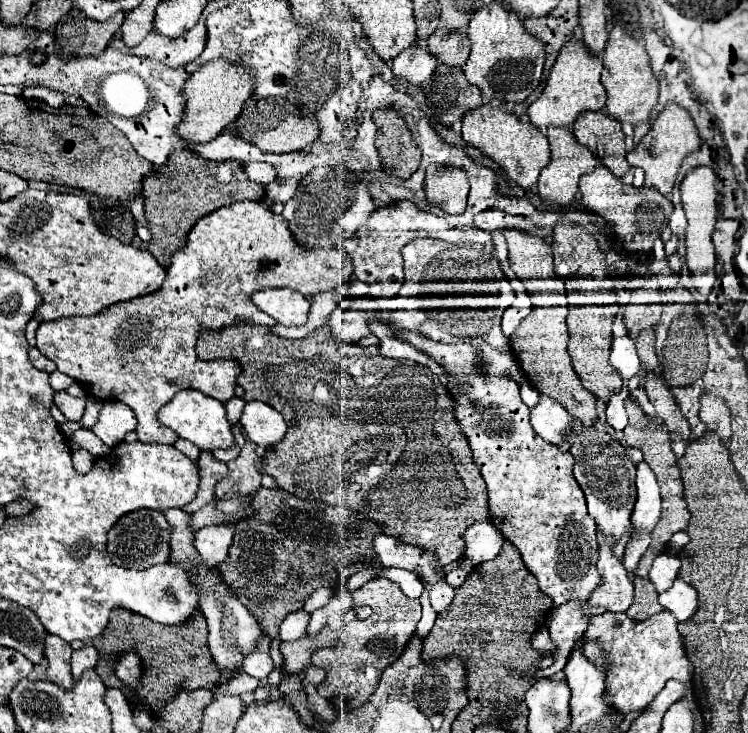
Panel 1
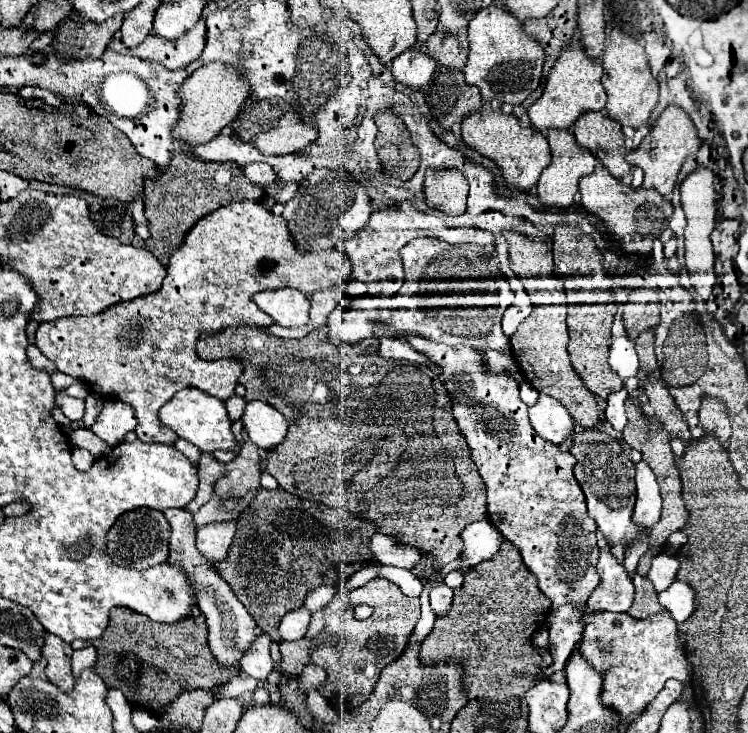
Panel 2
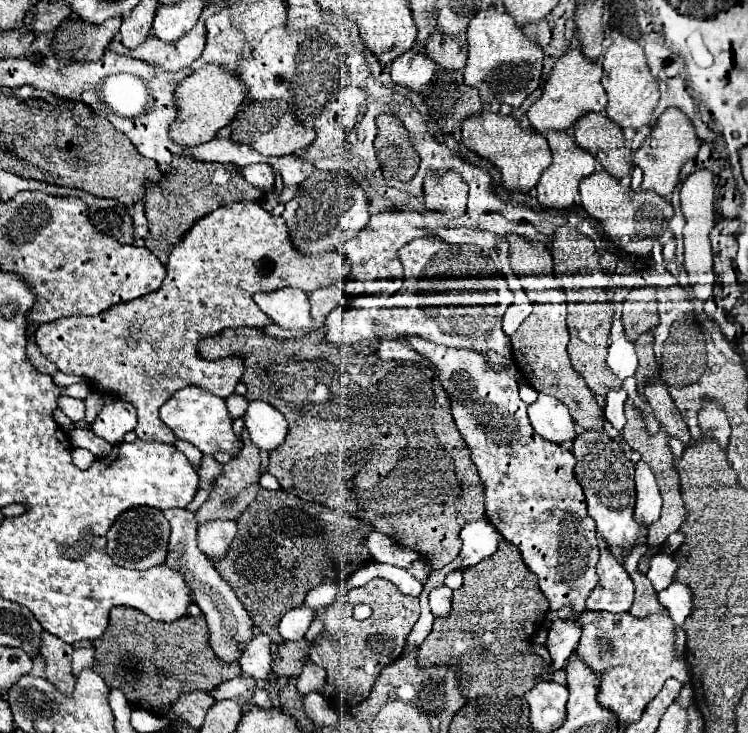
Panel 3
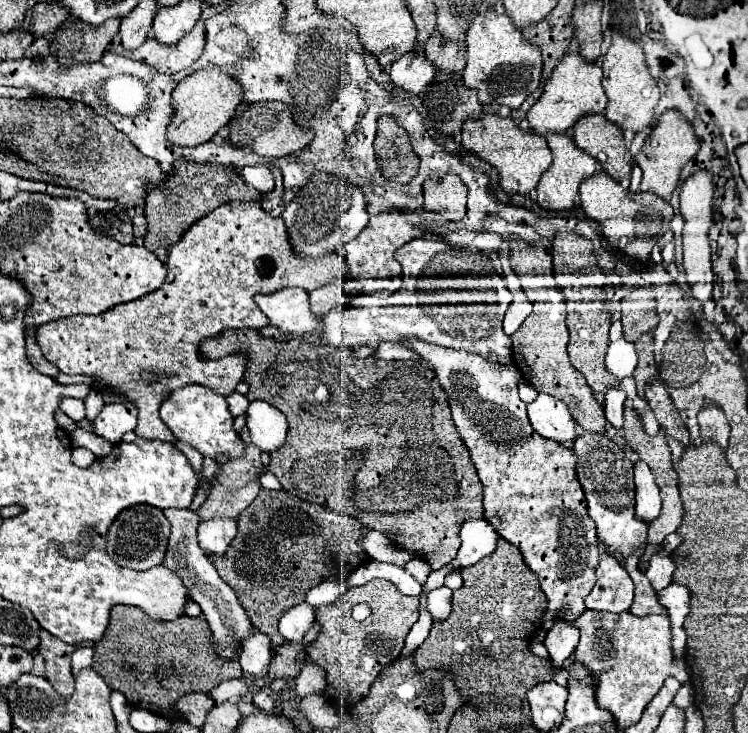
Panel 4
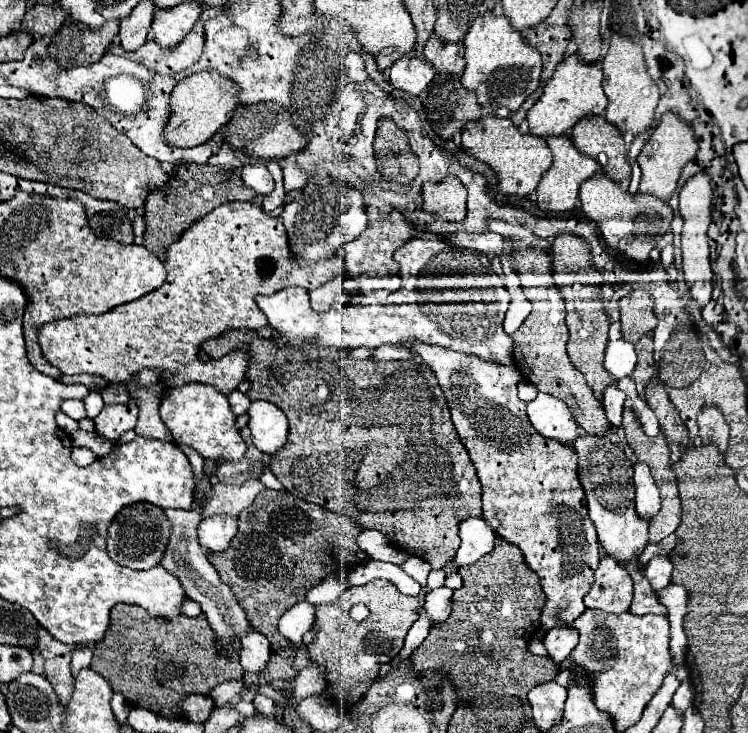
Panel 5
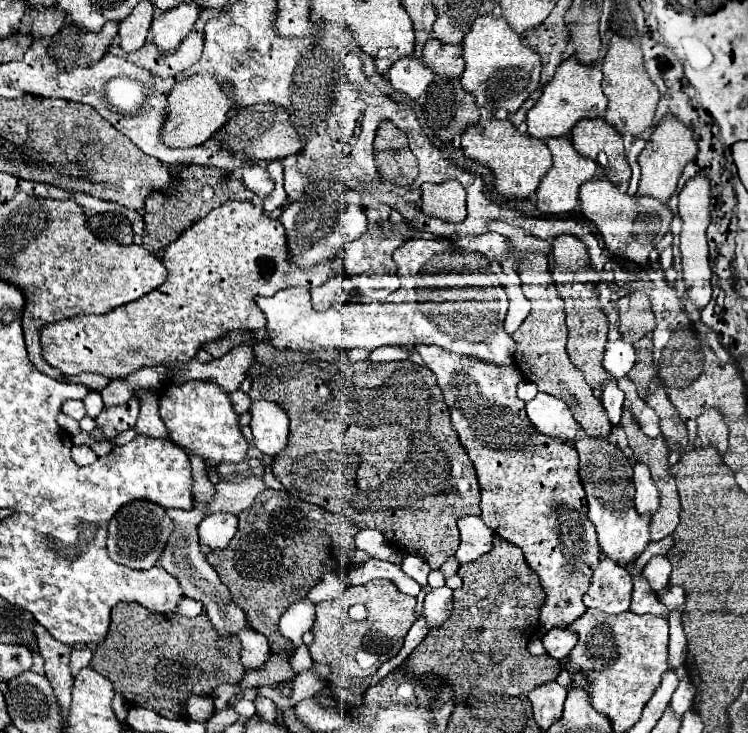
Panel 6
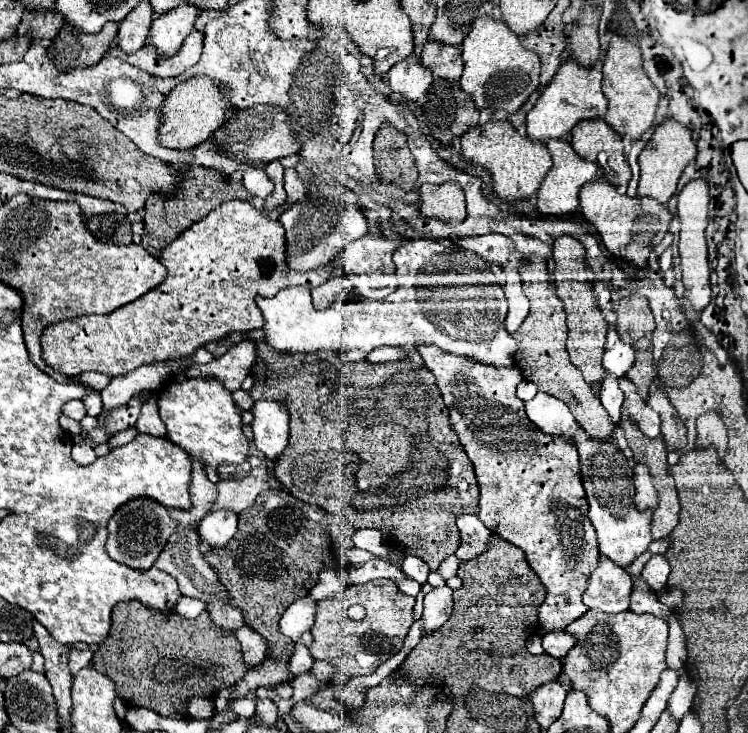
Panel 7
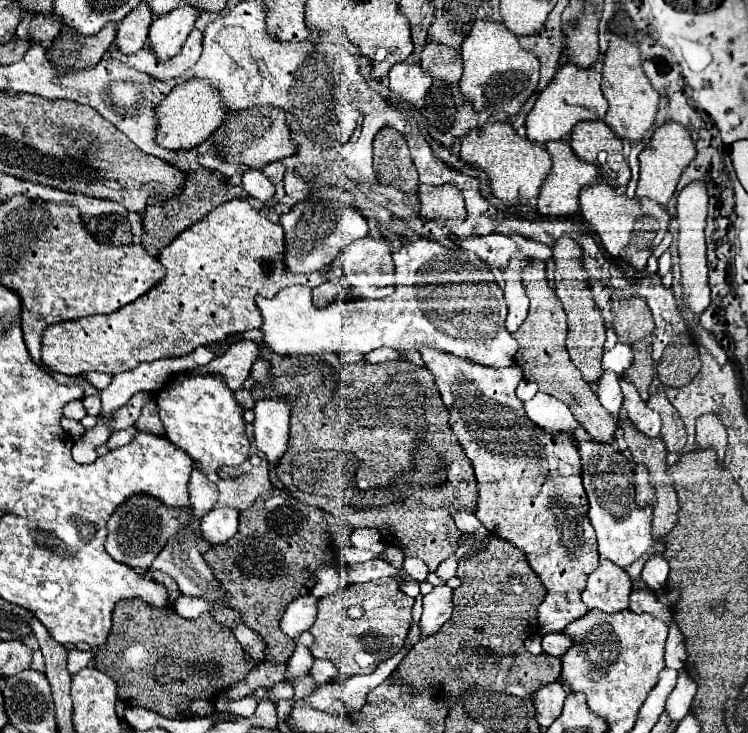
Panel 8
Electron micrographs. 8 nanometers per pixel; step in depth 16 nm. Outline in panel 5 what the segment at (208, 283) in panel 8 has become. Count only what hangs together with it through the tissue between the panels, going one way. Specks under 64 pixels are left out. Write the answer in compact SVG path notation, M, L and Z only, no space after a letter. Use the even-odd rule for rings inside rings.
M226 202L226 204L218 206L216 210L212 210L208 216L204 216L202 220L194 222L182 234L182 238L168 248L164 264L168 268L168 276L166 276L166 282L158 290L154 290L134 302L116 306L106 314L72 316L72 318L62 318L58 322L44 324L38 330L38 344L42 348L44 358L50 364L54 364L62 374L96 374L96 376L104 378L106 384L124 384L128 388L130 400L134 400L140 410L136 434L144 436L144 438L166 440L166 442L174 442L174 440L172 440L172 434L168 432L166 424L160 420L158 406L168 390L180 388L188 382L204 382L204 384L212 384L214 388L220 388L220 392L224 392L228 396L244 380L246 360L226 360L226 368L222 368L224 360L200 362L198 348L204 340L216 338L222 332L232 330L232 328L266 326L268 318L258 310L258 306L254 302L256 294L270 296L286 286L300 286L310 292L318 286L324 286L326 282L330 282L334 278L346 276L344 256L340 256L340 254L332 254L332 256L312 262L312 264L300 264L294 258L294 254L290 252L290 244L288 244L288 236L286 236L282 218L268 216L260 206L256 206L252 202ZM146 368L160 370L158 384L142 386L142 384L132 382L136 378L136 374ZM156 386L160 386L160 396L152 396Z

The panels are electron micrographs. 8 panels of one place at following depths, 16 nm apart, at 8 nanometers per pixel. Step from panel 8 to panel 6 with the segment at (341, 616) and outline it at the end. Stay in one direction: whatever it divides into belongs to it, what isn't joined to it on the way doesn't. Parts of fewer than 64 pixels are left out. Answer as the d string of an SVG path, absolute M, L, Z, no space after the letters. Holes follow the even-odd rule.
M372 580L362 586L346 586L336 600L318 604L314 622L314 642L308 646L308 650L314 662L330 666L332 674L328 678L328 686L336 690L348 690L352 680L374 676L384 662L388 662L400 652L404 636L418 618L414 614L414 608L416 598L398 592L396 584L392 584L390 580ZM354 604L364 604L368 608L366 620L350 620L348 610Z

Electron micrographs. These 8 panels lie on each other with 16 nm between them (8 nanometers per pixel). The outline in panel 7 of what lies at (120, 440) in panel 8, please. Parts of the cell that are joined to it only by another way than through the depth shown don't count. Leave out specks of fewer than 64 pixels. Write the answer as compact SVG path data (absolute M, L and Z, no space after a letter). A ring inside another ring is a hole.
M128 428L128 430L124 430L124 432L116 434L116 436L112 436L108 442L110 442L112 448L116 448L116 446L124 446L124 444L132 442L132 438L136 438L136 434L138 434L138 432L136 432L134 428Z

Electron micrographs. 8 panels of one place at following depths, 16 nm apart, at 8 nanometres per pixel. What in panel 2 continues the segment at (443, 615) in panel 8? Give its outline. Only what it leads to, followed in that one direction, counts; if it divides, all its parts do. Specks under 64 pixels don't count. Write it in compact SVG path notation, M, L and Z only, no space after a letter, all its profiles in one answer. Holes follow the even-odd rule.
M436 582L430 590L430 604L432 604L432 610L436 612L436 616L442 616L450 610L450 604L452 604L452 596L454 596L454 590L446 586L446 582Z

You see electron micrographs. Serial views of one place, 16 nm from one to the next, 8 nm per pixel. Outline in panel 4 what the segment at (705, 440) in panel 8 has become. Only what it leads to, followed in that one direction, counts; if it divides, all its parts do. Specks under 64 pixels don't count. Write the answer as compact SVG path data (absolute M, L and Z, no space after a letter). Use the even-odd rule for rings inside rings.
M714 402L704 404L704 408L698 414L698 424L700 424L700 436L704 442L714 440L722 450L726 450L728 438L730 438L730 426L728 426L726 414L718 404Z

